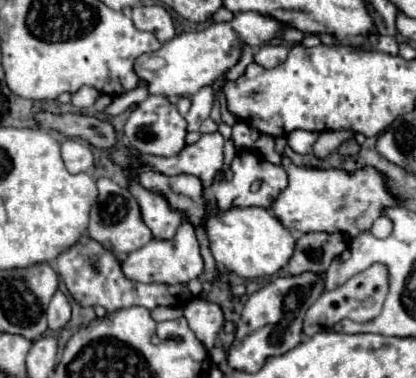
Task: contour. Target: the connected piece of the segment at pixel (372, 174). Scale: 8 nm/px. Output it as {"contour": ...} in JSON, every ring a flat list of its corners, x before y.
{"contour":[[282,157,288,173,288,187,274,201,272,211,290,231,298,233,342,233,350,241,372,227,382,215,382,209,398,205,398,199,388,191,388,177,374,167,362,167,354,173,334,167,296,167,288,157]]}

